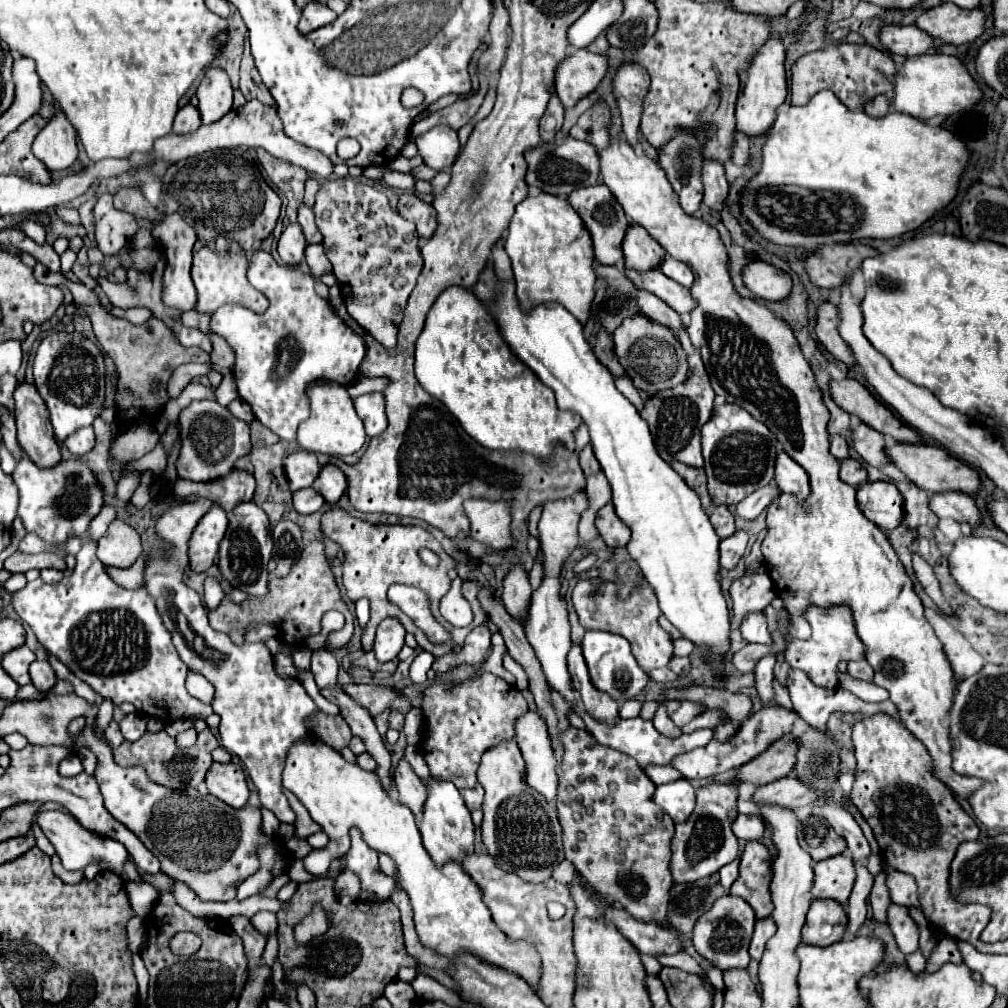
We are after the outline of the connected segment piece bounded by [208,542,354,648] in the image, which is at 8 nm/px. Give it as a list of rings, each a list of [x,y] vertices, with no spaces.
[[[310,542],[302,552],[300,562],[292,566],[288,576],[270,580],[270,592],[266,596],[248,598],[244,604],[236,604],[228,596],[224,596],[222,602],[218,604],[218,608],[208,612],[208,618],[210,618],[210,626],[214,630],[230,634],[230,638],[236,644],[244,642],[244,630],[250,624],[274,624],[274,626],[278,626],[278,630],[282,634],[282,636],[278,636],[282,642],[296,644],[294,648],[300,648],[304,638],[308,638],[312,634],[318,634],[322,630],[320,622],[322,622],[322,616],[328,610],[338,610],[346,618],[346,624],[340,632],[330,632],[328,634],[328,644],[344,646],[350,640],[352,632],[354,632],[354,616],[350,614],[348,606],[340,598],[340,592],[338,592],[334,576],[330,572],[330,566],[326,562],[322,544],[320,542]]]

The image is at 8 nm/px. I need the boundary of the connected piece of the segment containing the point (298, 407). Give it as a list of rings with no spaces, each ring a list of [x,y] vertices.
[[[256,250],[252,254],[252,262],[248,270],[250,270],[250,284],[270,300],[268,310],[264,314],[254,314],[244,306],[224,304],[212,314],[210,332],[224,338],[236,354],[234,378],[236,378],[240,398],[252,406],[254,416],[266,428],[270,428],[276,436],[292,442],[296,440],[298,424],[306,420],[310,414],[306,386],[314,380],[332,380],[348,386],[358,374],[358,366],[366,354],[366,346],[362,338],[334,312],[332,304],[316,294],[312,274],[304,274],[294,266],[278,264],[264,250]]]

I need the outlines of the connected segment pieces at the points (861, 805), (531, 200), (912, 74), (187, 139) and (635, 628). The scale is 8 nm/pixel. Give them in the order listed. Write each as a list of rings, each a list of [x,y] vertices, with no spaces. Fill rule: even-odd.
[[[874,714],[864,716],[852,726],[852,742],[856,748],[856,778],[850,792],[850,800],[858,806],[860,814],[868,822],[868,826],[874,832],[874,838],[880,846],[880,854],[884,856],[884,862],[892,866],[894,870],[908,872],[914,876],[918,884],[918,902],[926,916],[926,920],[932,924],[930,928],[936,932],[942,932],[950,938],[958,938],[964,942],[970,942],[980,950],[980,932],[986,928],[988,918],[992,916],[992,910],[988,906],[976,904],[976,902],[960,902],[950,892],[950,862],[960,846],[960,842],[976,840],[980,830],[974,818],[970,818],[962,806],[956,802],[954,794],[938,782],[930,772],[930,756],[924,748],[924,744],[912,736],[912,732],[896,718],[890,718],[888,714]]]
[[[544,192],[524,198],[510,220],[504,250],[512,260],[516,296],[526,310],[540,302],[558,302],[582,324],[588,320],[596,284],[592,240],[586,226],[582,226],[582,218],[566,200]]]
[[[920,54],[910,56],[896,70],[894,80],[894,98],[890,100],[892,110],[914,116],[914,118],[930,118],[930,116],[950,116],[954,112],[966,110],[980,100],[978,84],[966,72],[962,62],[956,56],[944,54]]]
[[[250,100],[240,108],[230,110],[222,120],[210,124],[210,126],[200,126],[196,132],[190,134],[170,134],[170,136],[162,136],[156,140],[154,144],[154,158],[158,160],[184,160],[190,158],[192,154],[202,154],[206,150],[216,150],[216,148],[236,148],[236,146],[246,146],[246,148],[264,148],[266,152],[270,152],[272,156],[286,160],[294,166],[302,166],[308,174],[316,176],[316,178],[328,178],[332,174],[332,162],[318,150],[310,150],[298,142],[294,142],[292,138],[288,138],[282,132],[282,122],[276,114],[274,106],[266,106],[260,100]]]
[[[600,578],[596,580],[580,580],[572,592],[572,602],[576,608],[576,614],[580,618],[580,624],[586,630],[606,630],[606,632],[614,632],[624,636],[630,646],[632,646],[632,654],[638,660],[640,668],[650,676],[652,670],[656,668],[664,668],[668,666],[668,662],[672,660],[672,638],[666,630],[662,630],[662,626],[658,624],[658,616],[660,616],[660,608],[658,608],[658,600],[656,594],[650,586],[646,588],[638,588],[634,590],[634,594],[622,602],[616,596],[616,584],[614,582],[604,582]]]

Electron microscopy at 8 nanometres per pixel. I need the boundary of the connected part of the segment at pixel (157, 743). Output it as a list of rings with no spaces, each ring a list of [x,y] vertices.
[[[206,728],[204,732],[198,734],[198,742],[192,746],[192,750],[190,750],[190,752],[186,750],[186,752],[182,754],[182,752],[178,750],[174,738],[170,738],[170,736],[162,730],[162,732],[158,732],[158,734],[144,734],[144,736],[142,736],[140,740],[136,740],[136,742],[122,742],[122,744],[114,750],[114,760],[116,760],[116,764],[120,764],[120,766],[142,766],[154,782],[158,782],[158,784],[162,784],[162,786],[168,786],[168,788],[174,788],[174,790],[182,790],[182,788],[188,788],[188,786],[198,786],[198,784],[204,780],[204,776],[206,776],[206,772],[208,772],[208,768],[210,768],[210,764],[212,764],[210,752],[212,752],[214,748],[218,748],[218,746],[220,746],[220,744],[218,744],[216,736]]]

